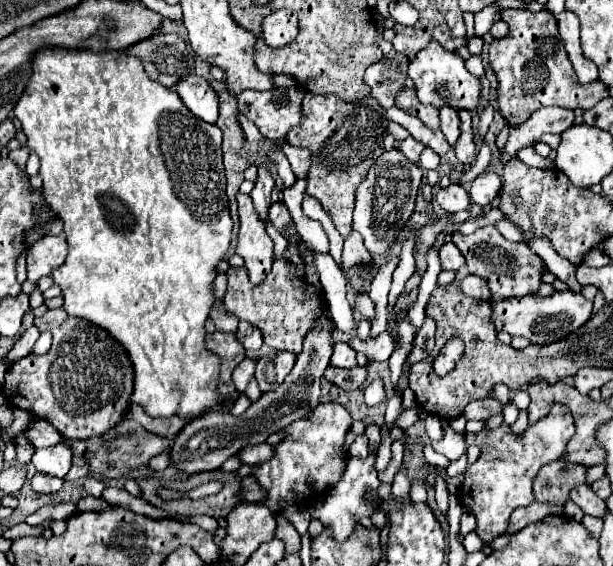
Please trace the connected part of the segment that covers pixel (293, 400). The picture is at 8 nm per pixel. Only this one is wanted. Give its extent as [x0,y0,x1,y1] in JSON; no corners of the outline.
[171,318,333,474]

